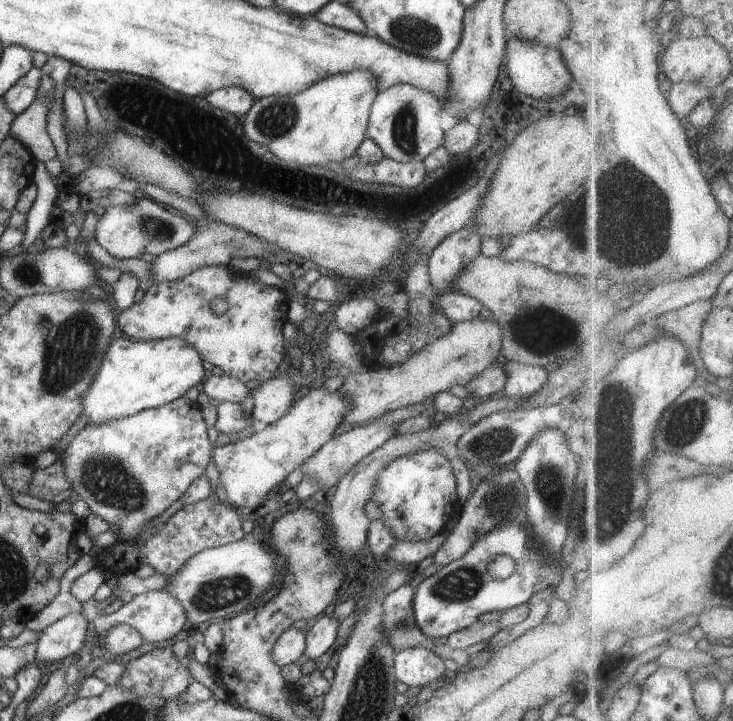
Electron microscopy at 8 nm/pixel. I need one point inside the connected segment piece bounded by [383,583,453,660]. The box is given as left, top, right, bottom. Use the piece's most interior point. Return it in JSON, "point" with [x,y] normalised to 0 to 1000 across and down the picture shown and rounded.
{"point":[546,868]}

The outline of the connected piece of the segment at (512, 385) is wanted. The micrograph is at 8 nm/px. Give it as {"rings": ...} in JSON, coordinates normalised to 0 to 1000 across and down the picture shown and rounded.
{"rings":[[[693,501],[686,508],[690,517],[685,545],[696,552],[719,553],[727,551],[746,531],[752,510]]]}

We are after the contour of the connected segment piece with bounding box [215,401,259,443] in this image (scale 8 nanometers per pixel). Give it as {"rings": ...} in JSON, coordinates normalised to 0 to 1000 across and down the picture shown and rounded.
{"rings":[[[303,556],[296,560],[295,569],[297,576],[295,596],[299,602],[308,602],[317,614],[330,610],[327,602],[333,594],[338,594],[341,588],[353,589],[344,574],[336,577],[330,559]]]}

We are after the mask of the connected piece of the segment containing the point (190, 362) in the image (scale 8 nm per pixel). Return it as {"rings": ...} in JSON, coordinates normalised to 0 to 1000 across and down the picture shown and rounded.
{"rings":[[[161,462],[143,485],[132,520],[116,545],[112,576],[120,577],[120,591],[138,589],[229,560],[276,530],[280,517],[277,501],[267,483],[243,467],[184,473]]]}

